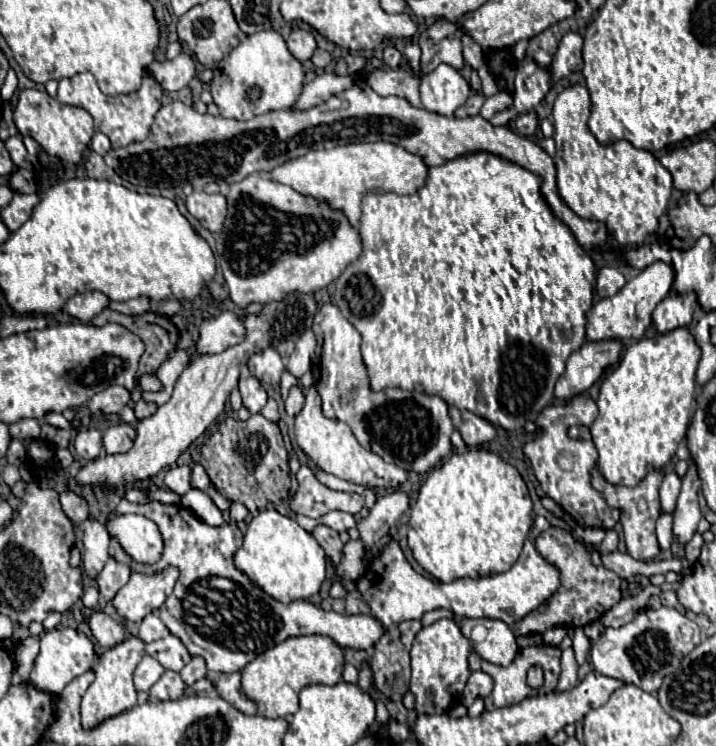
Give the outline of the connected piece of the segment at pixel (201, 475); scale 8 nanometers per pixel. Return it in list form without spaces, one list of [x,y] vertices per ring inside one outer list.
[[[196,464],[192,469],[192,486],[198,488],[198,490],[208,490],[210,488],[208,474],[200,464]]]

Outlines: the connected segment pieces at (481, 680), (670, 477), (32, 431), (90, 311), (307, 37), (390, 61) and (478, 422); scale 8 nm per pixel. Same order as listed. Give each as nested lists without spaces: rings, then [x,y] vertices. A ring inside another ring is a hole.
[[[482,670],[472,672],[462,694],[462,704],[470,706],[476,698],[486,698],[492,692],[492,688],[494,688],[494,680],[486,672]]]
[[[670,472],[664,476],[664,482],[660,486],[660,504],[662,504],[662,512],[672,514],[676,508],[676,500],[680,494],[680,478]]]
[[[24,418],[18,420],[14,424],[8,426],[10,436],[16,440],[24,440],[24,438],[40,438],[40,424],[34,418]]]
[[[82,292],[72,296],[64,304],[64,312],[78,318],[80,322],[90,322],[94,316],[98,316],[106,306],[110,304],[108,296],[102,292]]]
[[[294,28],[290,38],[288,38],[288,50],[292,52],[292,56],[300,62],[306,62],[312,58],[314,50],[316,50],[316,40],[312,38],[310,32]]]
[[[386,46],[384,48],[384,64],[390,68],[400,68],[402,64],[402,52],[396,46]]]
[[[452,408],[452,422],[460,430],[462,440],[468,446],[486,444],[496,436],[496,428],[488,420],[476,416],[476,414],[468,412],[468,410],[460,412],[460,410]]]

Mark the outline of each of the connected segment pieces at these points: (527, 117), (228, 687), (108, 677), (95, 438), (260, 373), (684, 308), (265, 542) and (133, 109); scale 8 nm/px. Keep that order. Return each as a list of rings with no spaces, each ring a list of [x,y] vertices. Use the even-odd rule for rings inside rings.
[[[526,112],[526,114],[520,114],[518,120],[516,120],[516,128],[526,134],[526,136],[532,136],[538,128],[538,114],[536,112]]]
[[[220,674],[216,680],[216,690],[218,694],[230,702],[232,706],[236,706],[240,712],[248,714],[248,716],[256,716],[258,714],[258,706],[256,702],[252,702],[240,688],[240,674]]]
[[[134,636],[126,638],[122,644],[110,648],[108,652],[104,652],[100,656],[98,664],[94,666],[96,680],[88,686],[86,694],[82,696],[82,706],[80,706],[82,728],[92,730],[92,728],[100,726],[104,720],[124,714],[136,706],[136,690],[132,684],[132,672],[142,656],[144,656],[144,642]]]
[[[86,428],[82,432],[78,432],[76,440],[74,440],[74,448],[76,454],[84,460],[96,460],[102,454],[102,434],[96,428]]]
[[[266,348],[260,354],[254,354],[250,360],[250,372],[268,386],[278,386],[280,384],[280,376],[284,372],[284,364],[280,354],[274,348]]]
[[[696,292],[672,294],[656,306],[656,310],[652,314],[652,322],[658,332],[670,332],[674,328],[688,326],[694,318],[696,310],[698,310]]]
[[[264,510],[254,516],[244,534],[242,548],[234,556],[234,564],[266,594],[284,604],[318,594],[326,578],[326,556],[316,538],[298,522],[276,510]]]
[[[82,72],[82,74],[76,74],[72,78],[62,78],[60,88],[58,88],[58,100],[62,104],[78,106],[78,108],[84,108],[86,112],[90,112],[90,116],[96,122],[96,130],[104,132],[112,140],[112,148],[122,148],[122,146],[128,146],[132,142],[142,142],[148,136],[150,126],[154,122],[154,116],[156,116],[158,108],[162,106],[160,98],[162,98],[162,88],[152,78],[150,72],[144,72],[142,86],[136,92],[124,94],[124,96],[102,94],[90,72]]]

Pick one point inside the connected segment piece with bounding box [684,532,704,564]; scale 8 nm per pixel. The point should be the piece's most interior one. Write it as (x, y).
(693, 547)

